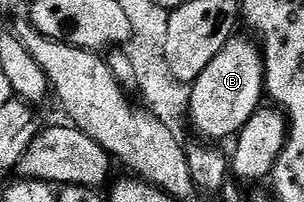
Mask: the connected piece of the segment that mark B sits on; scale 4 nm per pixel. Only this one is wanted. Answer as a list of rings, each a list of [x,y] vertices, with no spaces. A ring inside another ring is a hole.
[[[242,34],[232,36],[225,46],[221,46],[217,58],[213,58],[213,62],[209,62],[195,83],[190,85],[191,100],[187,106],[189,124],[191,122],[204,136],[200,136],[204,141],[234,137],[264,103],[263,54],[260,45],[251,40],[246,40]]]

